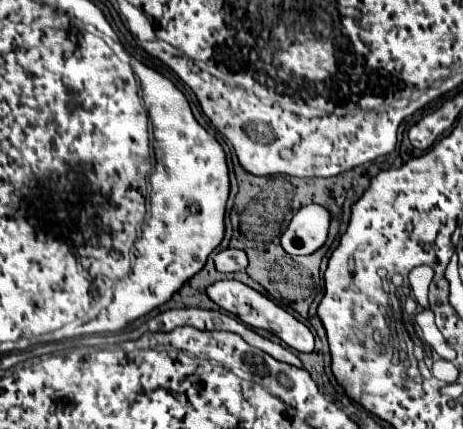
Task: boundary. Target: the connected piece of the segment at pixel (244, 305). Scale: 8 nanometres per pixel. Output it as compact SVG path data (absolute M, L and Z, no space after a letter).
M220 280L220 282L214 282L212 286L206 288L206 296L212 302L216 302L222 310L238 316L244 324L254 326L254 328L264 328L264 330L276 334L290 348L294 348L298 352L312 352L314 350L314 334L302 322L298 322L292 314L288 314L286 310L276 306L266 296L262 296L256 290L252 290L250 286L246 286L246 284L238 282L238 280Z

